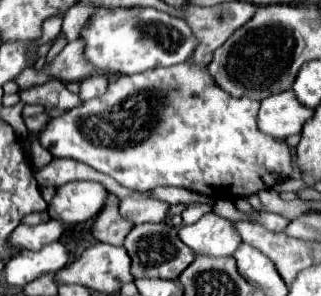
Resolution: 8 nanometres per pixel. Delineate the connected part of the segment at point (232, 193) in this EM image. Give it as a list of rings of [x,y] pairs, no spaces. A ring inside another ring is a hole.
[[[183,62],[133,76],[119,76],[109,84],[105,96],[53,118],[39,134],[39,140],[53,156],[75,158],[131,190],[177,186],[209,198],[225,198],[233,202],[273,188],[277,182],[291,178],[295,170],[291,148],[257,130],[257,110],[257,100],[231,98],[221,86],[217,86],[205,66]]]

